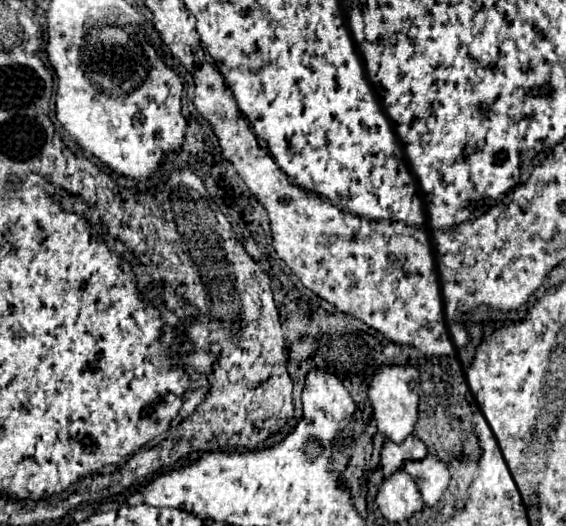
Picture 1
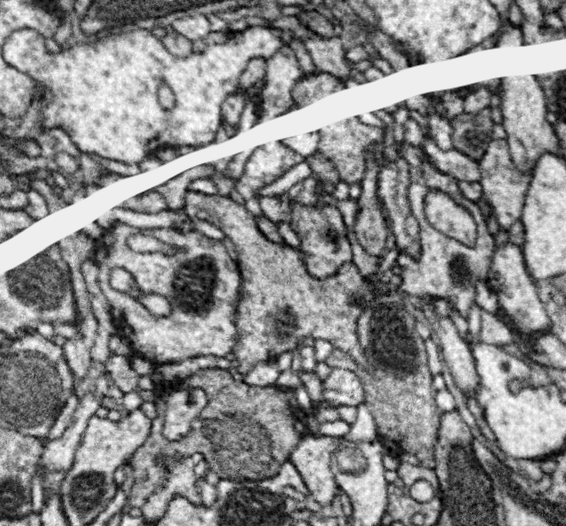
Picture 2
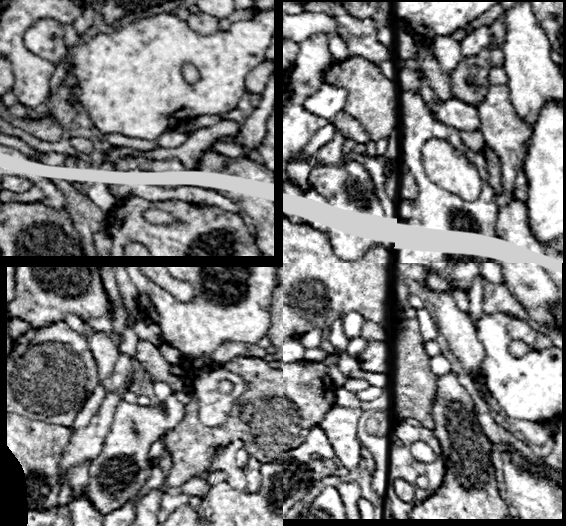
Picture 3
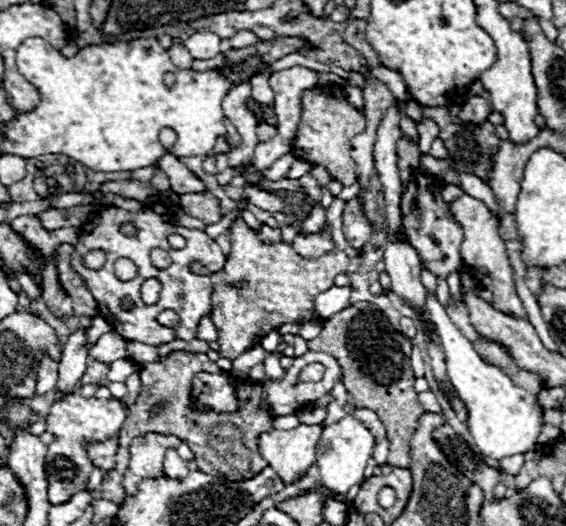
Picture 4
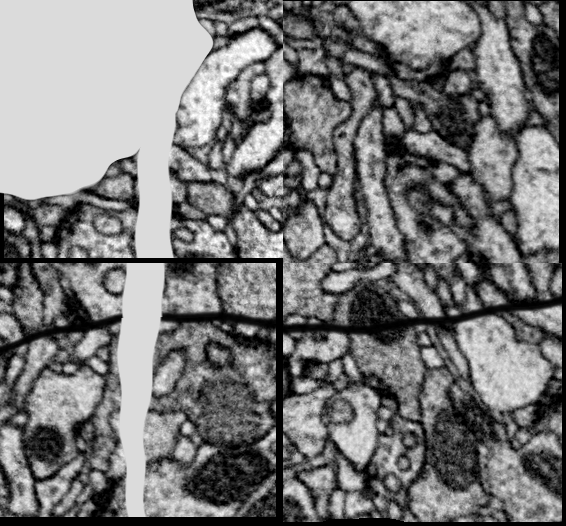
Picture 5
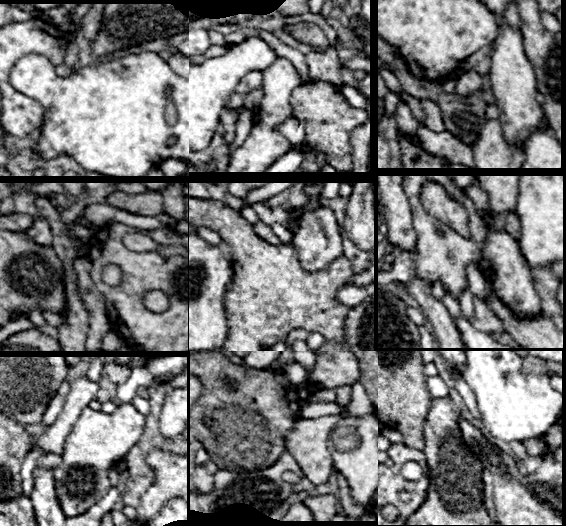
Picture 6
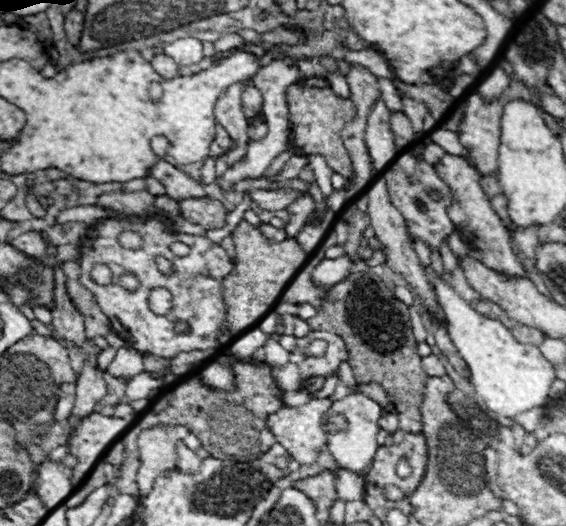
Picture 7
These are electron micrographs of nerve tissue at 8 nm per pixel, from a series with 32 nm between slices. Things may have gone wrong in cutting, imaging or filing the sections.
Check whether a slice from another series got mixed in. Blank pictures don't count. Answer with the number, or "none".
1

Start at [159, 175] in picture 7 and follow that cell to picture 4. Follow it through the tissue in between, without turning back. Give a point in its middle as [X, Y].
[182, 181]

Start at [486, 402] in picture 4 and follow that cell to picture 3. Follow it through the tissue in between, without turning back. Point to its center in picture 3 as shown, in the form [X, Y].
[542, 385]

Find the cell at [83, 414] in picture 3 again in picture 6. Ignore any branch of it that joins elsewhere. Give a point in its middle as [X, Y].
[55, 410]

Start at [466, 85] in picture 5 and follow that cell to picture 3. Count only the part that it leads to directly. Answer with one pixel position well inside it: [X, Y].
[473, 44]

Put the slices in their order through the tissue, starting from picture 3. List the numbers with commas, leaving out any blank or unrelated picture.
3, 2, 6, 5, 7, 4

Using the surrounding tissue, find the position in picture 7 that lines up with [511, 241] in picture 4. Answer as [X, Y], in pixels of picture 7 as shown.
[498, 197]

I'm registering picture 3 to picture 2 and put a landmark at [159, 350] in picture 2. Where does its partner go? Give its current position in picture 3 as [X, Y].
[188, 339]

